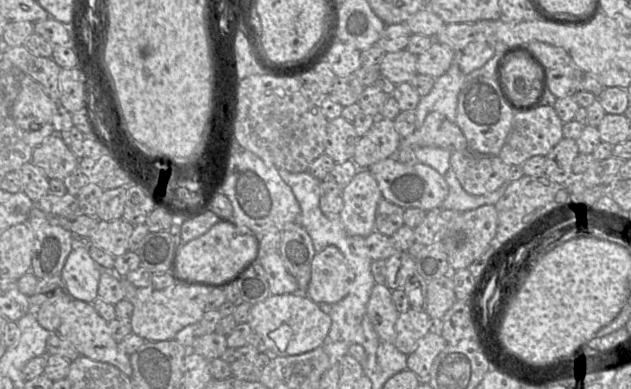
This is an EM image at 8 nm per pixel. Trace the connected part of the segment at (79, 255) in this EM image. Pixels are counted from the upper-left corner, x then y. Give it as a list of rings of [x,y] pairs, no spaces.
[[[88,241],[76,244],[60,273],[66,292],[72,299],[93,303],[97,298],[101,266],[88,253]]]

